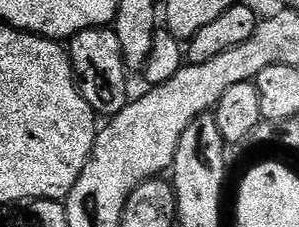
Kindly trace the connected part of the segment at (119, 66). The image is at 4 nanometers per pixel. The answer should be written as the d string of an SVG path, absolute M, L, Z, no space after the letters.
M112 27L79 31L68 38L67 52L69 62L73 65L73 76L77 78L77 88L94 113L108 119L123 111L123 107L131 100L130 74L127 72L125 56L119 47L119 35L116 31Z

